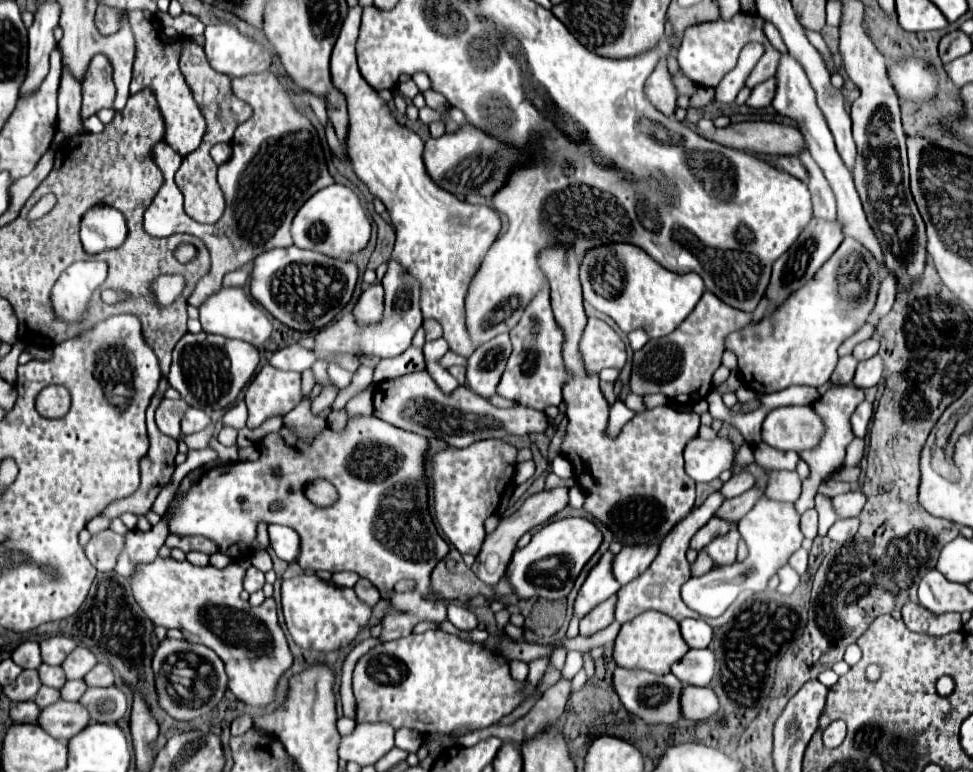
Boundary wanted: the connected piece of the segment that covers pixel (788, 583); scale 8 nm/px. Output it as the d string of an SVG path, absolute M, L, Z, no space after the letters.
M782 566L778 570L778 576L780 576L780 584L778 584L778 592L784 594L784 596L790 596L796 586L800 584L800 576L790 568L790 566Z

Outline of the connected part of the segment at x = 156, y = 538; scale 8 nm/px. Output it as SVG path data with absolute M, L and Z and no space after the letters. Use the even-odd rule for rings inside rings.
M170 512L162 516L162 520L152 526L148 532L140 530L128 530L124 534L124 550L118 554L118 562L114 572L118 572L124 578L130 578L134 572L134 566L140 562L150 562L154 556L158 556L160 546L168 538L168 522L170 522Z

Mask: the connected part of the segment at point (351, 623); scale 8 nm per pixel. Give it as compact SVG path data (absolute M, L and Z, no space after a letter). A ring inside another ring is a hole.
M316 574L296 576L282 582L282 612L292 640L300 648L314 652L334 652L352 644L372 618L372 608L362 602L352 588L324 582Z

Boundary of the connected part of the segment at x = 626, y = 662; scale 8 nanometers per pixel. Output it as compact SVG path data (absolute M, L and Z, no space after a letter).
M644 612L640 616L636 616L634 620L626 622L616 638L616 648L614 648L614 660L618 666L622 668L634 668L634 670L648 670L652 674L666 674L670 672L670 666L674 662L678 662L686 650L690 650L686 646L686 642L680 636L680 628L678 622L672 620L670 616L662 614L662 612Z

